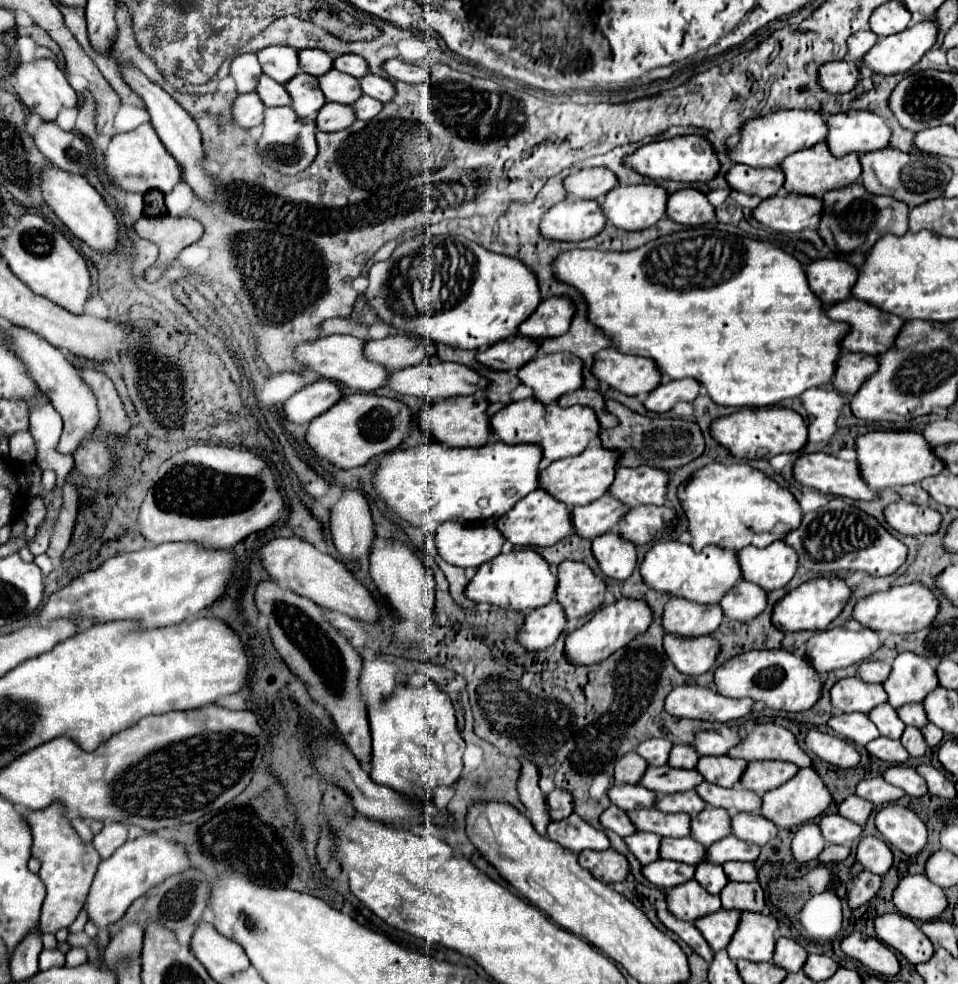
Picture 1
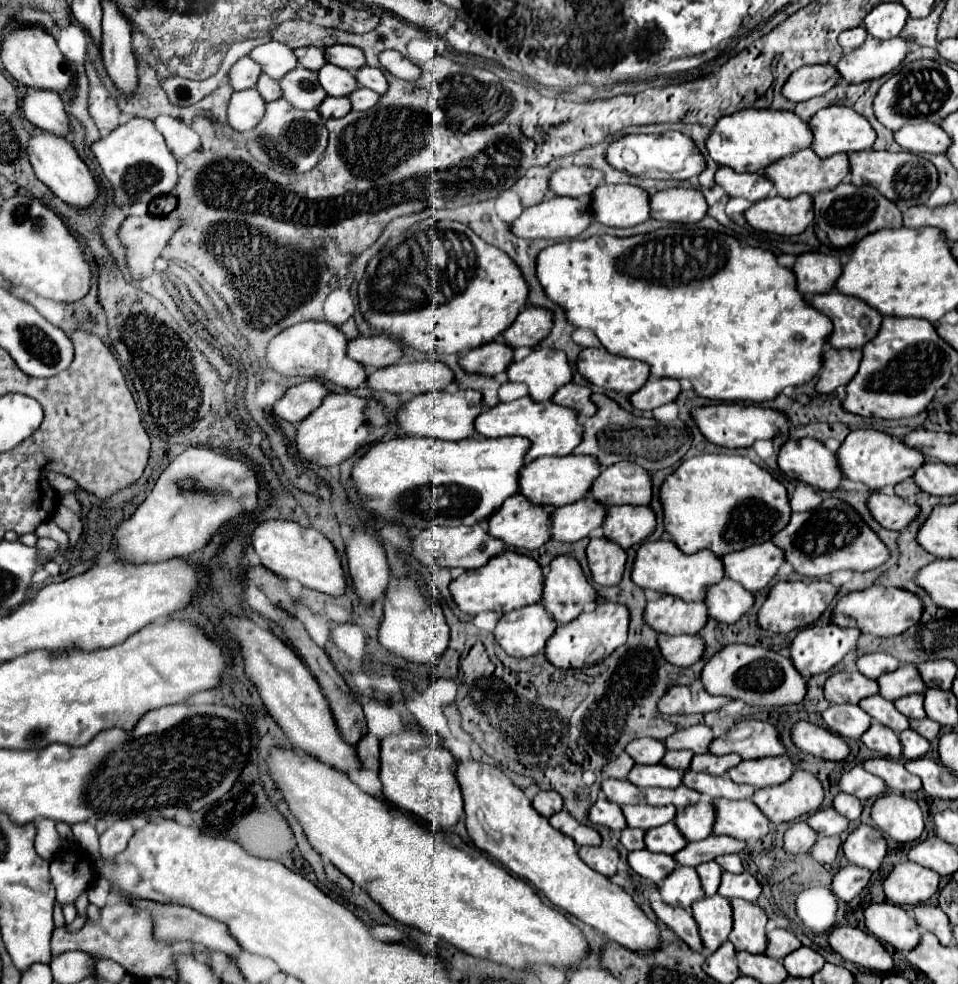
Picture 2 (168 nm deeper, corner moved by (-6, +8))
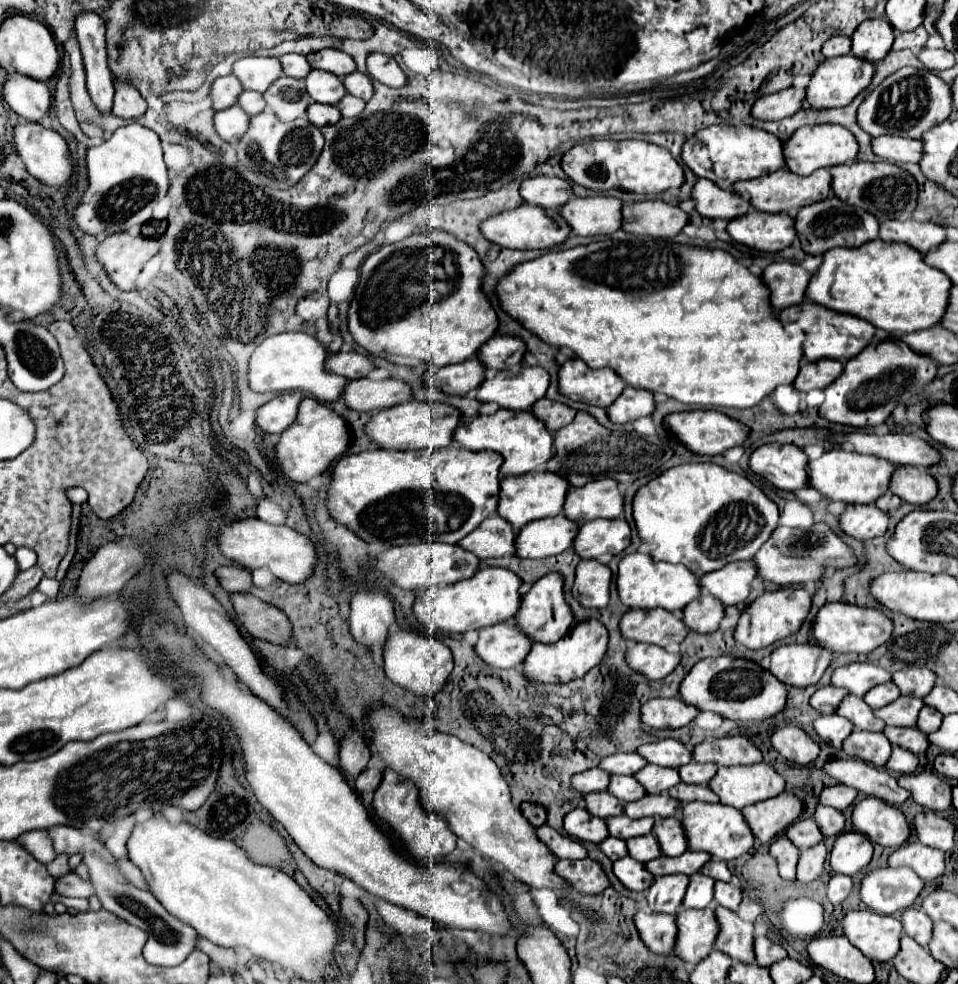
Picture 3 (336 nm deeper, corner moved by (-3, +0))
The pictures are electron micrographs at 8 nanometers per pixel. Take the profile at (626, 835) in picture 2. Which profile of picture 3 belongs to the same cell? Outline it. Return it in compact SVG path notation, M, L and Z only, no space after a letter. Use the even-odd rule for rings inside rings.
M608 836L604 842L598 844L598 848L600 848L600 850L602 850L610 860L618 860L618 858L628 856L626 842L620 840L620 838L612 838L612 836Z

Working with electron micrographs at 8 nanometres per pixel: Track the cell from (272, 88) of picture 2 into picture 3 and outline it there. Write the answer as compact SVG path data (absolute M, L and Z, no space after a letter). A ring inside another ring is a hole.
M244 90L244 92L238 96L236 104L238 104L248 116L260 114L260 112L264 110L264 106L266 106L262 94L260 94L260 92L254 92L254 90Z

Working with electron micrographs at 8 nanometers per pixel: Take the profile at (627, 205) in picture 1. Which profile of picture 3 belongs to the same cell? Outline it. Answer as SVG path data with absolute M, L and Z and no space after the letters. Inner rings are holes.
M608 196L574 198L564 204L558 214L578 236L612 234L622 226L622 202Z

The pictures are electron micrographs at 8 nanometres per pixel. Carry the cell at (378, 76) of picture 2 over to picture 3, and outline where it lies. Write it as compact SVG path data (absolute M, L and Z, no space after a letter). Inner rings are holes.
M352 72L348 76L342 78L344 82L344 88L348 94L352 96L358 96L362 100L370 100L372 94L374 94L374 86L372 86L372 80L366 76L366 74L360 74L360 72Z

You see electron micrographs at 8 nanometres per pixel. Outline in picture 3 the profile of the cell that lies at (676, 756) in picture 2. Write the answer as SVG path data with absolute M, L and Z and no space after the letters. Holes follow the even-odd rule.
M648 764L644 770L636 772L634 778L644 786L646 794L650 794L650 796L670 790L672 786L676 786L680 782L676 768L662 768L662 766L654 766L654 764Z

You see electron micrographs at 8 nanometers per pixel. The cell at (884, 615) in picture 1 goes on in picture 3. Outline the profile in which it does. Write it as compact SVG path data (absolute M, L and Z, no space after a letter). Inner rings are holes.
M832 602L832 604L824 604L818 610L818 614L812 620L810 632L812 632L812 644L828 648L834 654L840 652L868 654L892 636L892 622L876 608L860 608L854 604Z

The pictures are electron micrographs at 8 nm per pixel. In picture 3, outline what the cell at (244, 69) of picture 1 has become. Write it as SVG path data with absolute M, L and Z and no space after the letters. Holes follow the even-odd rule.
M228 74L228 76L216 78L214 84L210 86L212 108L214 108L214 110L224 110L224 108L228 108L228 106L234 106L240 92L242 92L242 86L240 86L240 82L236 80L236 76Z

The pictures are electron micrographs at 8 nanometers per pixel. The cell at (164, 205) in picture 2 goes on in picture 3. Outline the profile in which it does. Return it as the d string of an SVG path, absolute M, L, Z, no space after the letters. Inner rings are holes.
M150 220L148 224L142 226L140 234L146 238L160 238L164 230L166 230L166 220Z

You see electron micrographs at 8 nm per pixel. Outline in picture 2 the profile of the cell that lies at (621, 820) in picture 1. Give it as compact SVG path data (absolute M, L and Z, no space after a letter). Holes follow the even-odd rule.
M599 796L597 802L591 806L589 810L589 820L593 824L599 826L607 826L613 832L621 832L623 828L627 828L627 820L623 820L623 812L621 806L611 804L605 796Z

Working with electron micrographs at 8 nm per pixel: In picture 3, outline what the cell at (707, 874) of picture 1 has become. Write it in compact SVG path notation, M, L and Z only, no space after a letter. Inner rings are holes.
M696 872L690 876L688 892L684 896L684 908L706 908L712 904L714 880Z

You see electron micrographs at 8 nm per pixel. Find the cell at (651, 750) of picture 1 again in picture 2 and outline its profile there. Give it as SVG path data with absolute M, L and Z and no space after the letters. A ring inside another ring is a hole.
M637 738L625 748L627 754L633 756L637 764L659 764L665 756L667 748L663 748L663 740L657 738Z

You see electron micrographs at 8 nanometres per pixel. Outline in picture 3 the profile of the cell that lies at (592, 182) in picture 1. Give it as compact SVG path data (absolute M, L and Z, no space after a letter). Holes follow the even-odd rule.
M534 176L520 184L520 196L528 204L540 206L544 210L556 210L568 202L572 196L572 186L562 178Z

